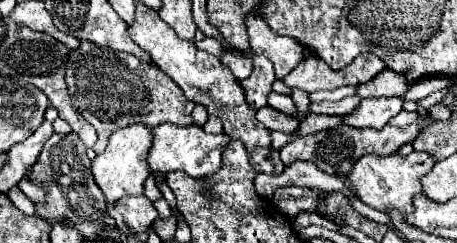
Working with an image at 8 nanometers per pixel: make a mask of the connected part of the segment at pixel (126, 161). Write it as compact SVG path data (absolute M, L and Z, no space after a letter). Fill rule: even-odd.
M136 123L124 129L118 129L110 141L108 147L102 155L98 155L92 161L92 173L102 189L104 197L108 203L114 203L126 195L142 195L144 193L144 181L152 175L148 169L148 153L152 147L152 127Z

